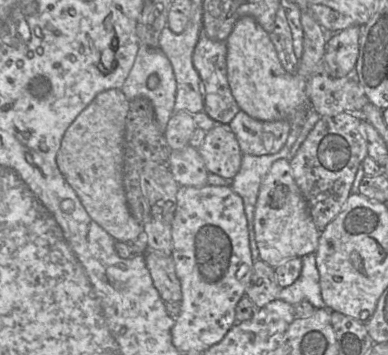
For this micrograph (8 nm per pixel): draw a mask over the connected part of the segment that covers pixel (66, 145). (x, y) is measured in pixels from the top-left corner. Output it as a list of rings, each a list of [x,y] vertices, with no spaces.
[[[119,88],[99,93],[63,135],[56,162],[89,216],[115,241],[143,237],[142,226],[131,214],[123,185],[124,137],[129,100]]]

